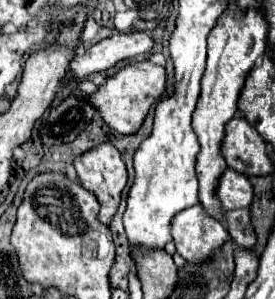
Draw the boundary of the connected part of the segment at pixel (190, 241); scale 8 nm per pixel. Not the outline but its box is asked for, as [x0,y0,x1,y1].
[172,205,230,263]

